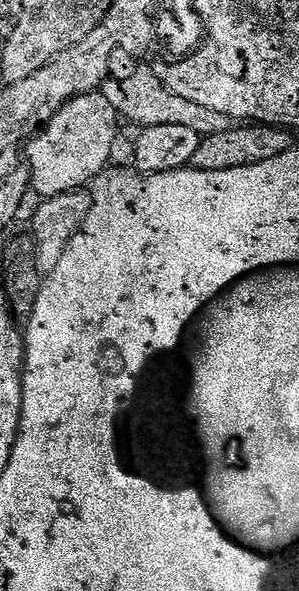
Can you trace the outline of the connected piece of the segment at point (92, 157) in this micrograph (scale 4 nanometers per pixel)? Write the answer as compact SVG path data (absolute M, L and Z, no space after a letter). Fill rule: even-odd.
M104 93L81 95L55 113L55 122L49 132L34 143L33 170L37 187L46 194L64 191L89 178L105 162L113 132L119 127L117 110Z

